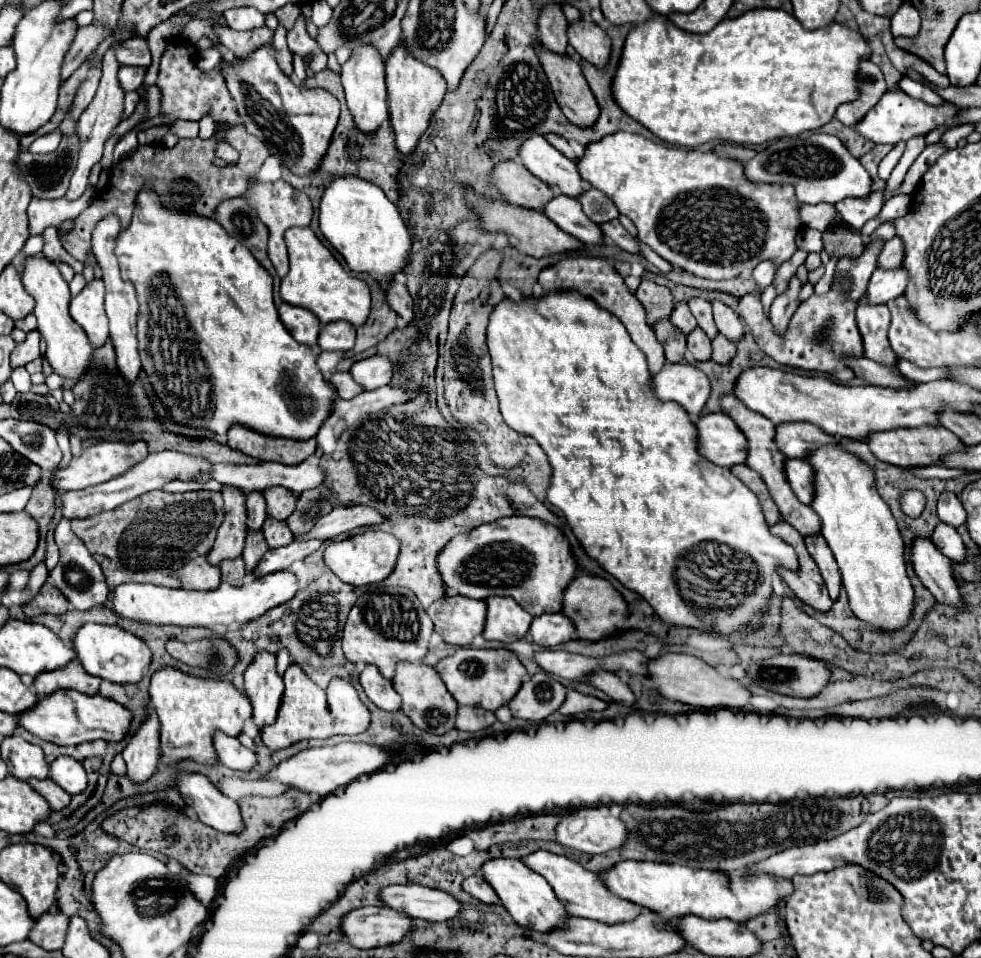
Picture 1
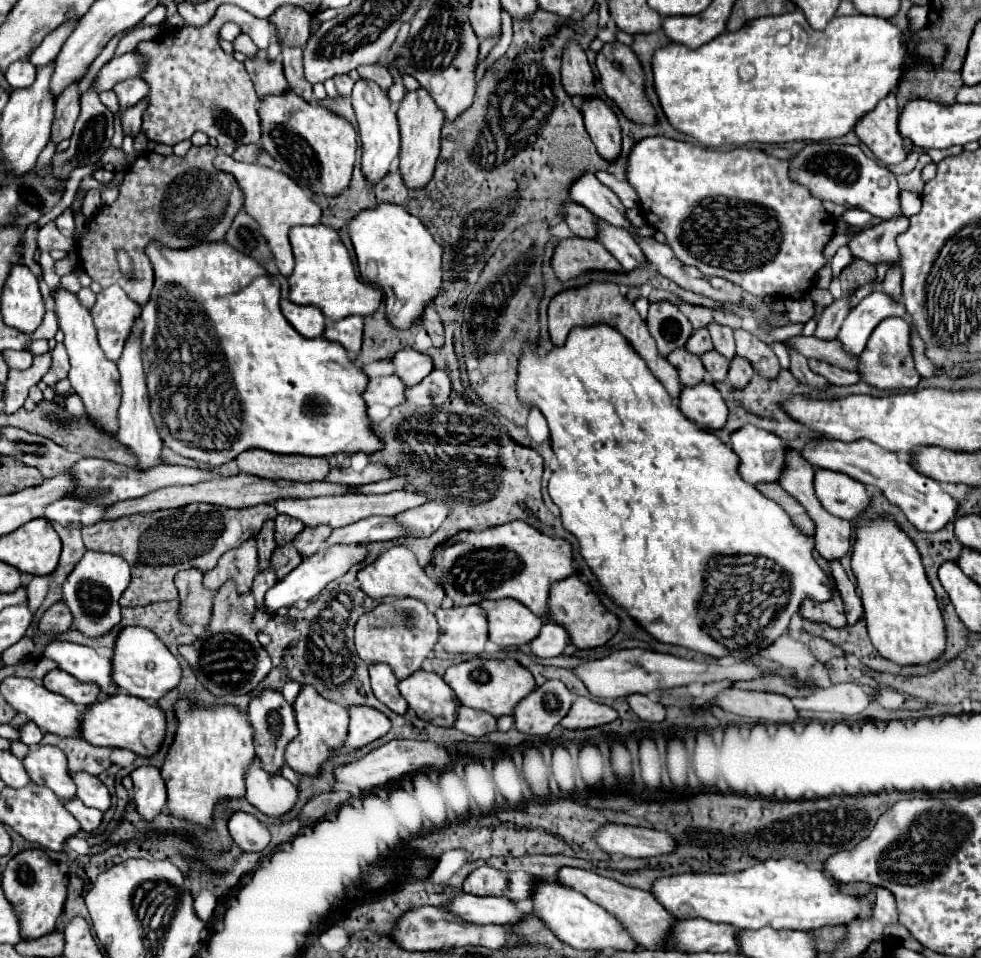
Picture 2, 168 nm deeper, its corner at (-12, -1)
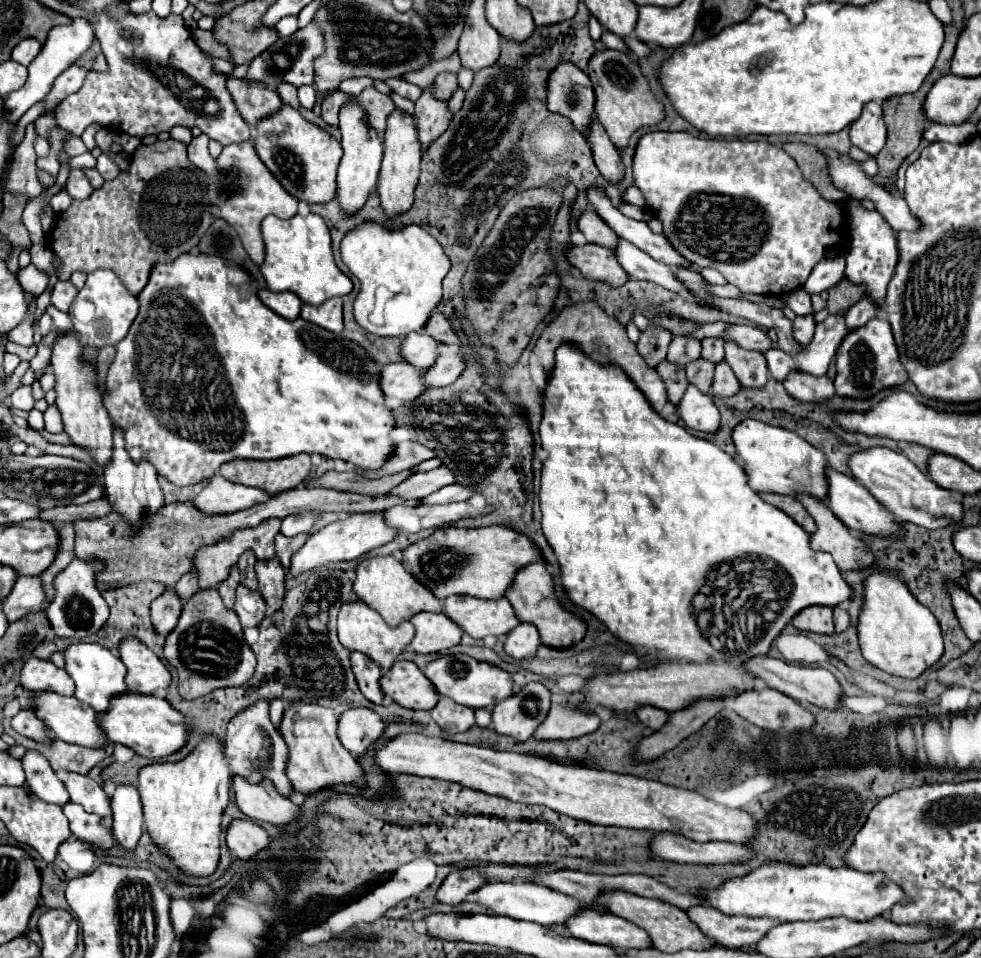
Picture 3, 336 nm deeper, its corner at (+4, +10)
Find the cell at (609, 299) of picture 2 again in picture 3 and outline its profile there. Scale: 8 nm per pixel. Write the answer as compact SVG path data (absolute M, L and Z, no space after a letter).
M578 302L578 304L570 304L570 306L564 306L562 312L550 322L546 324L544 332L540 334L538 342L536 342L536 348L534 352L540 356L542 360L542 366L546 370L546 374L552 370L554 366L554 350L562 344L562 342L574 342L578 344L590 358L602 362L602 364L618 364L620 368L624 368L624 372L634 380L634 384L646 394L648 402L652 404L652 408L656 412L662 410L662 406L668 402L668 396L666 396L666 386L660 378L660 374L656 372L656 368L650 368L646 364L646 360L638 354L636 350L636 344L628 340L626 336L626 328L614 318L614 316L608 316L600 306L598 302Z

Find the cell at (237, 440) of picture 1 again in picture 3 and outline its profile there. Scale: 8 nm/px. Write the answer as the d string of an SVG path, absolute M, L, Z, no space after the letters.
M308 454L280 460L230 460L220 466L220 474L226 480L256 486L270 494L296 488L308 478L310 470L312 460Z

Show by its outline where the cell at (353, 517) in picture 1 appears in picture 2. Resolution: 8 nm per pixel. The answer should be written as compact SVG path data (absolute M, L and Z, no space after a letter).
M426 503L422 507L416 507L412 511L404 511L396 515L396 521L400 521L406 529L414 533L422 533L424 537L430 537L442 523L444 519L452 513L452 509L446 503Z

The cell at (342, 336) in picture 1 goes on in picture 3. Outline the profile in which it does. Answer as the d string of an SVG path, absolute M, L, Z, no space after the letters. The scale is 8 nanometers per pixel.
M332 298L320 306L302 306L300 316L334 334L342 334L342 298Z

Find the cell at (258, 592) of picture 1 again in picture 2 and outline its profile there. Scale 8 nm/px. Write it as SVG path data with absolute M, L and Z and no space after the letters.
M336 545L336 547L322 547L318 549L314 555L304 557L302 563L290 571L282 581L278 581L272 589L268 589L266 593L266 607L270 611L278 611L280 607L292 607L298 599L314 599L318 597L318 593L332 581L336 581L338 577L342 577L344 573L348 573L354 565L362 563L368 557L368 549L362 545Z

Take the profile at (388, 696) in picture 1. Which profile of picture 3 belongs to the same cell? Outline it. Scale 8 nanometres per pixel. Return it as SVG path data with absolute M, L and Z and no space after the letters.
M352 652L352 672L356 676L356 682L362 690L362 694L370 702L382 704L384 702L384 692L380 688L382 668L378 664L374 664L374 660L364 656L362 652Z

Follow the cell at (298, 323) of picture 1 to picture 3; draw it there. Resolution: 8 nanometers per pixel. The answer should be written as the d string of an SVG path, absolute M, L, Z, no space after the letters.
M260 290L260 300L274 310L278 316L286 320L296 320L300 316L302 300L294 292L272 292L272 290Z

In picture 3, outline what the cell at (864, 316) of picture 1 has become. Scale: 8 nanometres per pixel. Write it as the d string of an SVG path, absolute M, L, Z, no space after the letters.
M874 318L874 320L868 320L868 324L850 330L836 352L834 386L840 396L870 398L882 388L904 384L906 378L908 374L898 358L898 348L894 344L894 336L888 320Z

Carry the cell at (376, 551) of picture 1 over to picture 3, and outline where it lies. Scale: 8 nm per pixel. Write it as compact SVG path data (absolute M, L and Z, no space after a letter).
M388 554L388 556L374 556L374 558L366 558L358 564L356 568L356 578L354 578L354 592L358 594L358 598L366 604L370 604L372 608L376 608L384 620L388 624L398 624L400 620L410 618L412 614L420 612L420 610L428 610L428 612L440 612L442 604L440 600L428 590L424 588L404 566L402 562Z

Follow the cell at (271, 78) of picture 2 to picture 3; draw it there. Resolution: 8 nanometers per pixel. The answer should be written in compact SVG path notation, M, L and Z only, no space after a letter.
M228 78L228 92L236 100L238 112L244 120L254 126L256 120L276 112L282 106L282 100L276 90L268 88L264 82L248 82L246 78Z

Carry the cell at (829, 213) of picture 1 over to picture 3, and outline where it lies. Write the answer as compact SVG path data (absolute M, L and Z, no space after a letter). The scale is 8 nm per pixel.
M850 202L848 208L848 228L850 228L850 242L846 248L846 276L854 284L866 284L866 292L884 306L884 288L892 278L896 268L898 252L896 252L896 238L892 226L874 210L864 210L858 202Z

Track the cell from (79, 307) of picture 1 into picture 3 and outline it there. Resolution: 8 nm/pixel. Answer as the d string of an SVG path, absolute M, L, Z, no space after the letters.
M96 270L88 274L84 288L78 292L76 302L71 304L70 313L73 317L73 328L78 332L80 340L92 348L116 346L126 334L130 324L138 314L138 300L118 280L112 270Z

